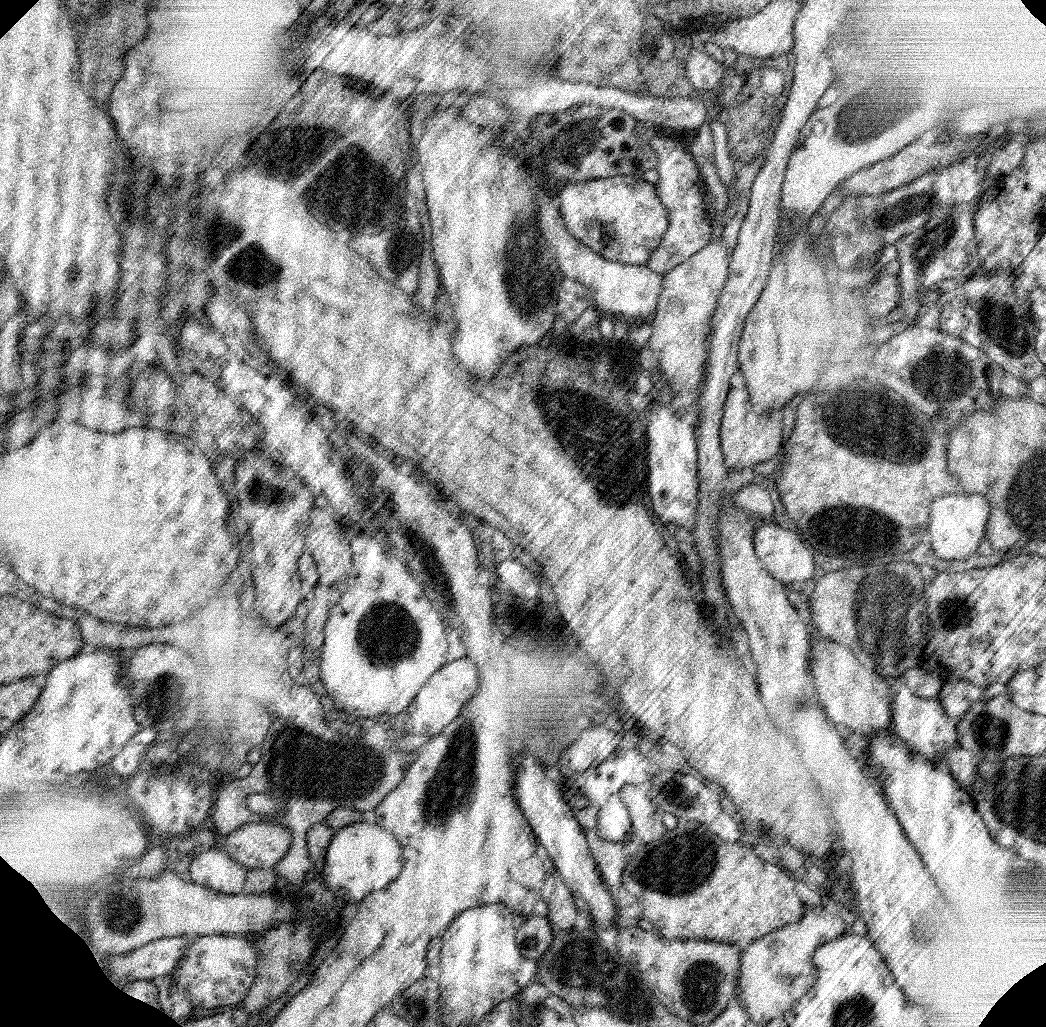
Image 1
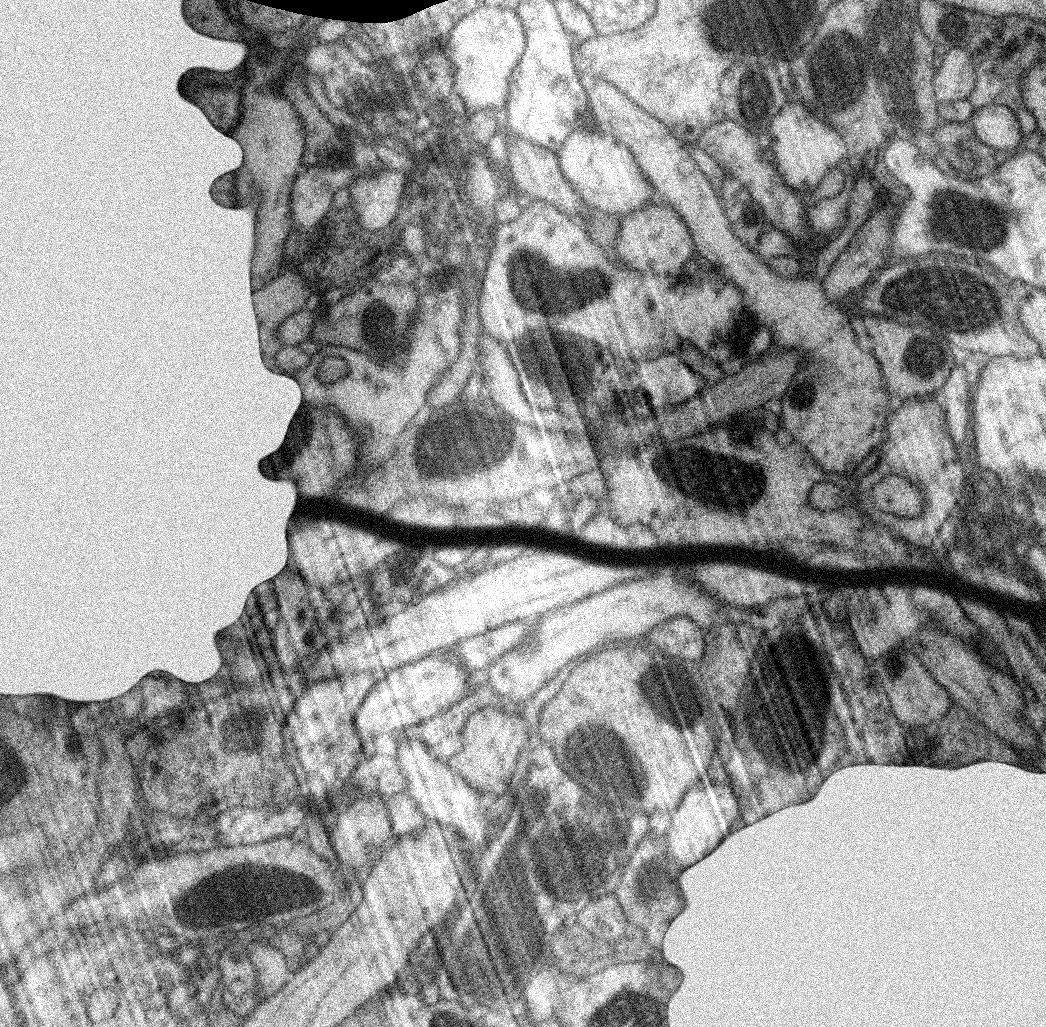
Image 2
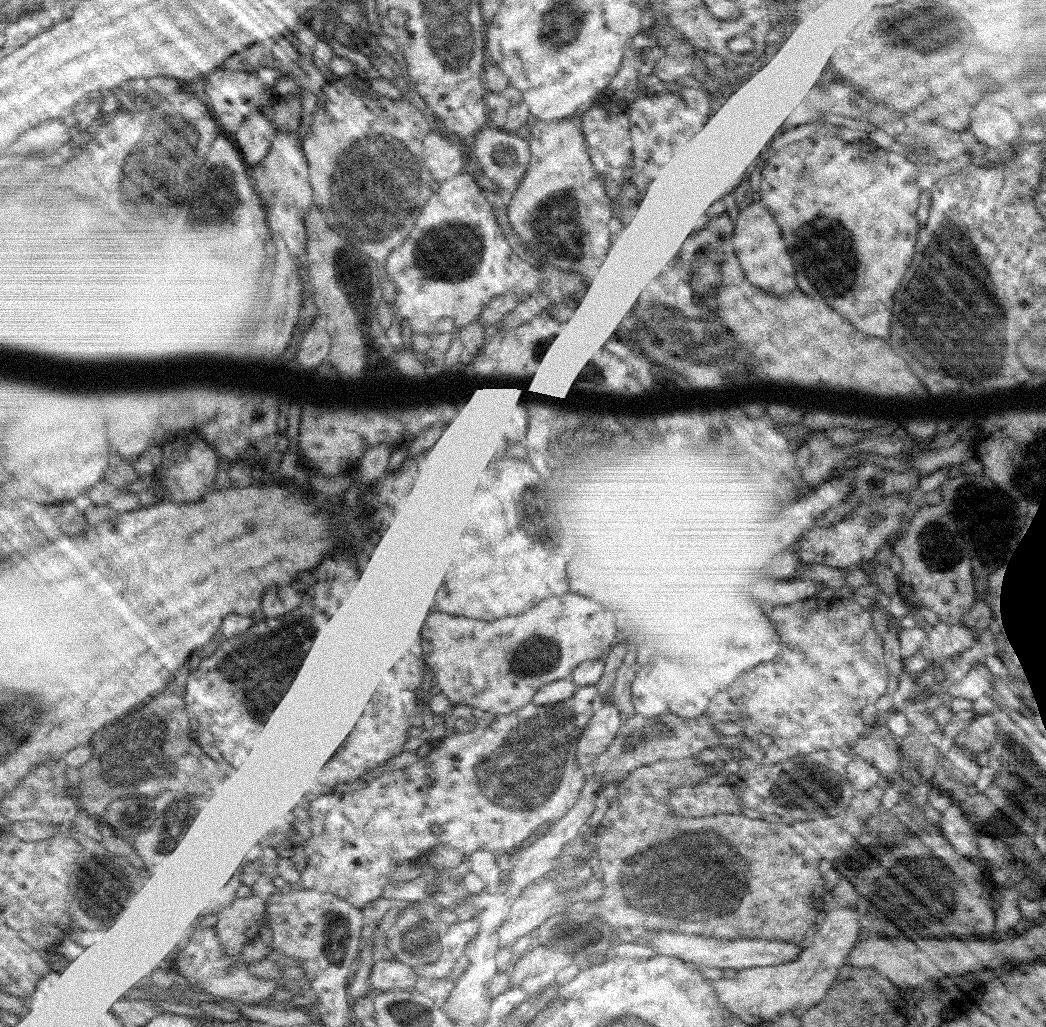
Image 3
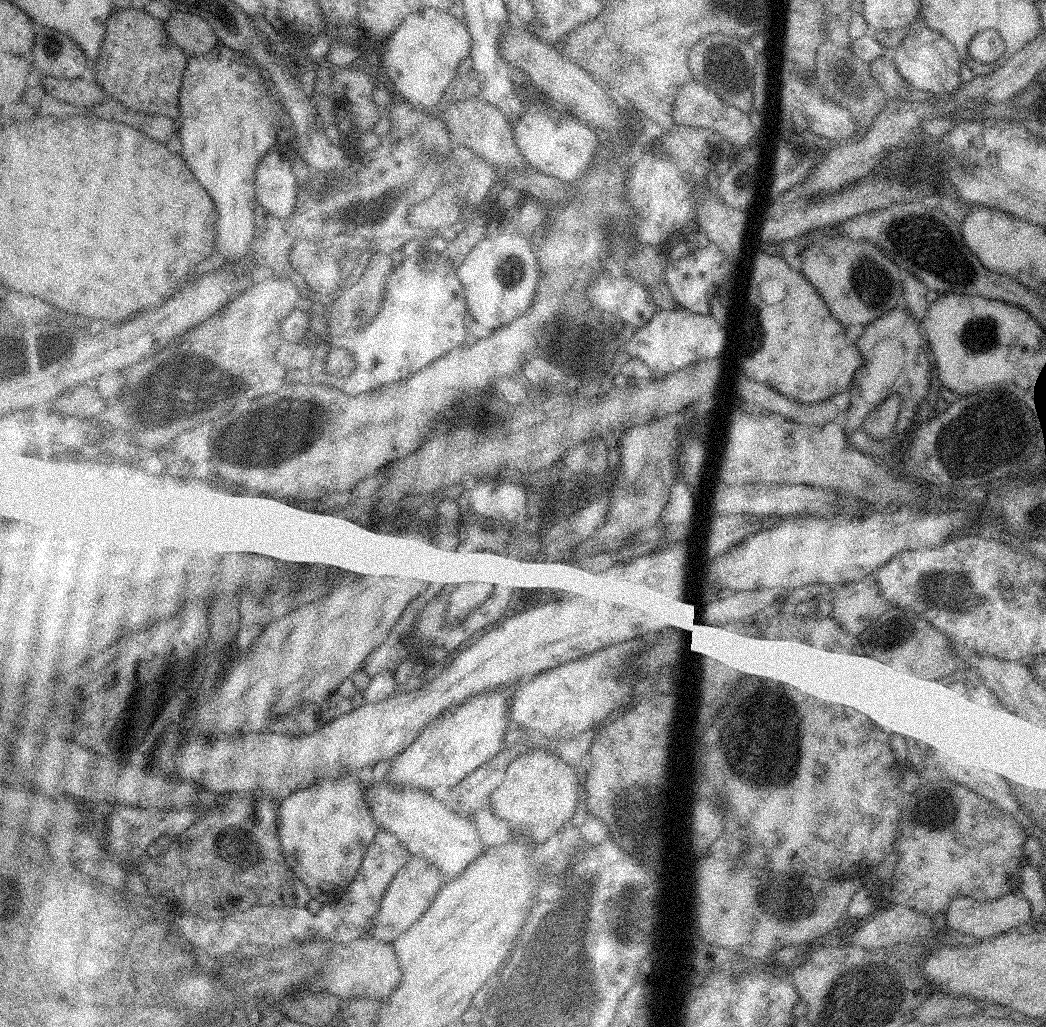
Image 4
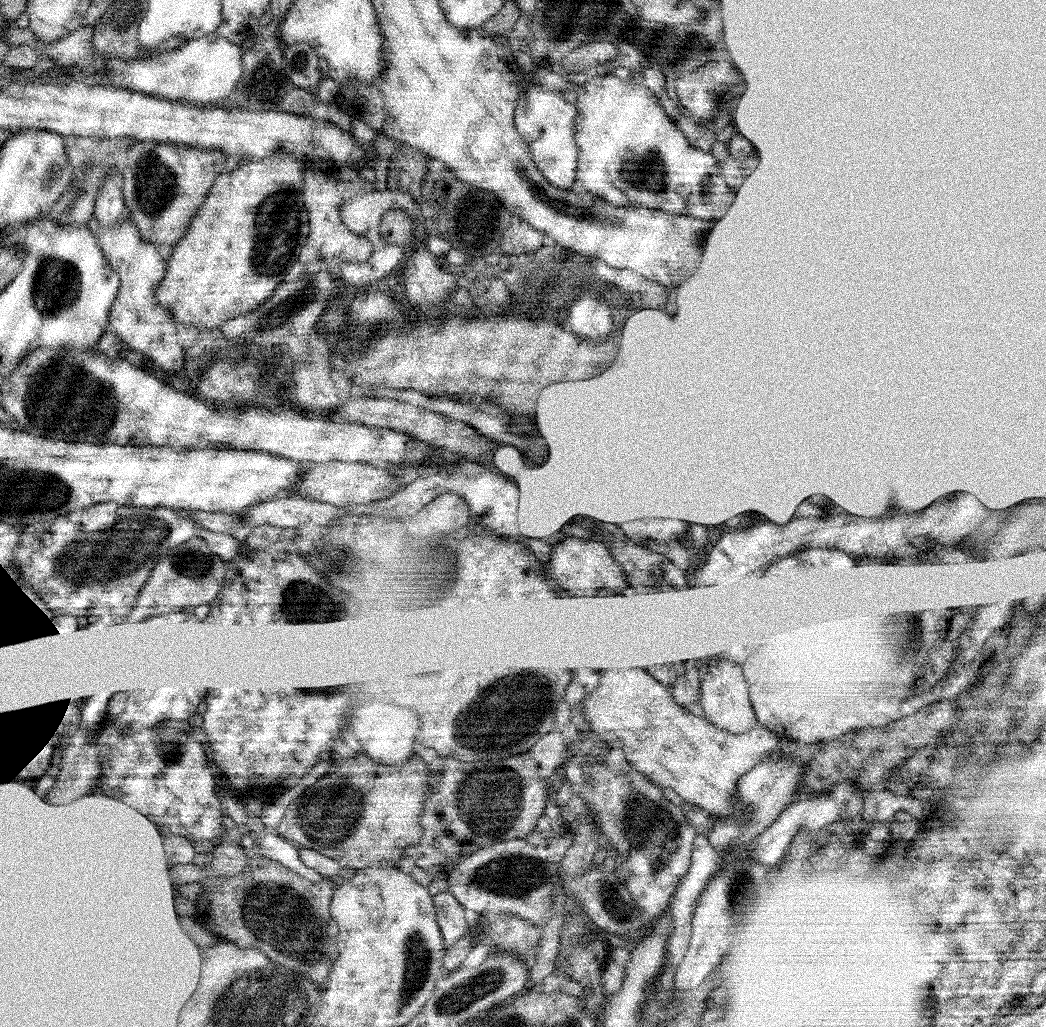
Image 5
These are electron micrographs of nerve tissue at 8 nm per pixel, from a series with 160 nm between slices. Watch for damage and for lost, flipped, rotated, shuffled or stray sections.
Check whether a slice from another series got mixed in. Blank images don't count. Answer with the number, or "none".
3

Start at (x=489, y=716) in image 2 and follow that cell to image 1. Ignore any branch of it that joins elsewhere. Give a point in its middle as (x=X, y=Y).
(x=749, y=438)

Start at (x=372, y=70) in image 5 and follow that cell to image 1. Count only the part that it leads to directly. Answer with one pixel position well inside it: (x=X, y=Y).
(x=482, y=967)

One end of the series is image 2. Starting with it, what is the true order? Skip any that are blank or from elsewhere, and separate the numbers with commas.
2, 4, 5, 1

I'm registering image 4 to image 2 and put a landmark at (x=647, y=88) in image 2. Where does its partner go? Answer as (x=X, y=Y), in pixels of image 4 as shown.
(x=611, y=68)

